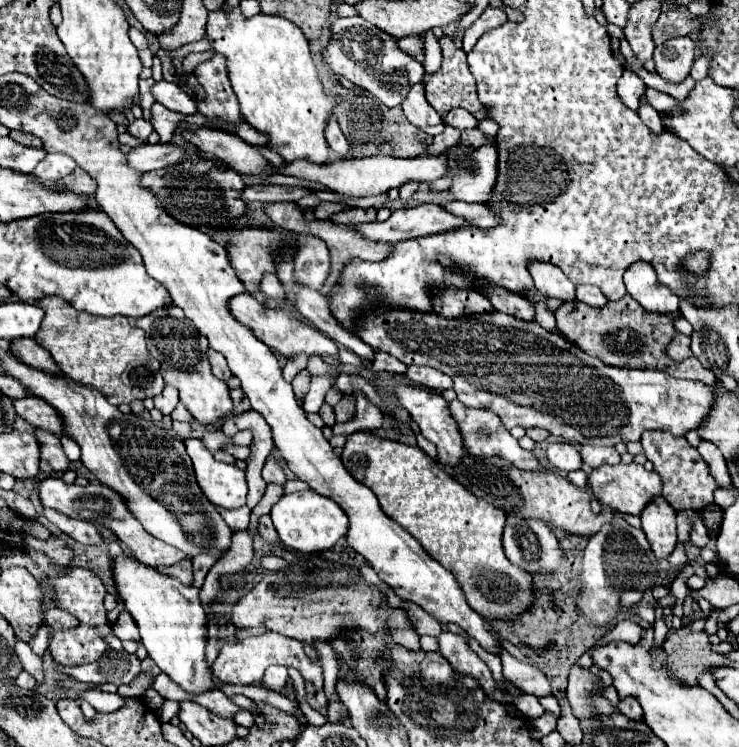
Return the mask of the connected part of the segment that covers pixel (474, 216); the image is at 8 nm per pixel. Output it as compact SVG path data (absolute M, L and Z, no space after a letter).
M446 202L442 204L444 210L450 210L450 214L456 214L464 218L466 222L472 222L472 226L480 228L492 228L496 216L482 204L464 204L464 202Z

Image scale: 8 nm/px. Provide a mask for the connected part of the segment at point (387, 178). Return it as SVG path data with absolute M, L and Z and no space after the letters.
M422 154L416 158L394 158L394 156L368 156L368 158L348 158L348 160L338 160L332 164L312 164L312 162L292 162L286 164L284 168L274 168L280 174L290 174L296 178L306 178L320 182L328 186L330 190L336 190L346 196L376 196L382 192L388 192L390 188L400 188L408 180L416 182L432 182L436 178L442 178L446 172L446 156L430 156Z

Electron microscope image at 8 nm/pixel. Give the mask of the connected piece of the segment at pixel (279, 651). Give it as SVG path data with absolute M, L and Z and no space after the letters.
M236 630L236 640L234 642L224 642L218 658L212 664L212 676L216 676L224 684L238 684L238 686L248 686L248 684L258 684L262 680L262 674L268 666L280 664L280 666L294 666L300 670L304 680L314 682L316 690L322 688L322 668L318 664L312 664L312 660L304 654L302 644L284 638L282 634L276 632L264 632L264 634L248 634L248 630Z

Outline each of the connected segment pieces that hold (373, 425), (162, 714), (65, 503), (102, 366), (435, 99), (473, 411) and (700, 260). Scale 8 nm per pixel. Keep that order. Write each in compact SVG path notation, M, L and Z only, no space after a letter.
M356 392L356 416L350 422L335 423L334 434L354 434L358 430L378 430L382 426L384 414L378 406L370 404L362 392Z
M164 700L162 708L160 708L160 712L158 712L160 722L170 722L170 720L178 714L178 710L180 710L180 706L178 706L176 700Z
M46 478L40 482L40 500L42 500L44 508L54 508L70 518L86 520L92 524L104 524L132 550L136 560L140 560L142 564L148 564L152 568L172 566L172 564L180 562L182 558L188 558L188 556L182 556L182 550L178 550L170 544L164 544L158 538L152 538L152 534L148 534L142 528L140 520L130 514L124 498L120 494L116 494L116 490L112 490L110 486L104 486L102 482L90 482L88 486L76 486L76 484L64 484L62 478Z
M44 296L34 304L46 312L36 342L52 354L54 362L68 378L100 390L114 406L130 402L132 398L154 398L162 392L164 380L160 364L146 348L144 330L134 326L126 316L102 318L78 312L58 296Z
M442 36L440 38L440 46L442 46L442 68L434 74L434 76L424 76L424 84L426 84L426 100L430 102L430 106L444 118L452 108L466 108L468 112L472 112L478 120L486 118L486 110L484 106L478 102L476 96L476 82L474 76L468 70L468 62L466 62L466 52L462 48L456 48L456 44L448 38Z
M454 400L450 402L450 414L458 424L458 430L462 434L464 440L464 448L468 454L472 456L500 456L504 460L508 460L510 464L514 464L520 470L528 470L528 472L540 472L542 464L538 462L538 458L534 456L532 450L524 450L518 440L504 428L504 424L500 422L500 418L496 414L492 414L490 410L478 410L478 408L468 408L462 402Z
M694 252L688 256L688 260L684 262L684 266L688 266L690 272L700 274L702 270L708 268L708 254L706 252Z

